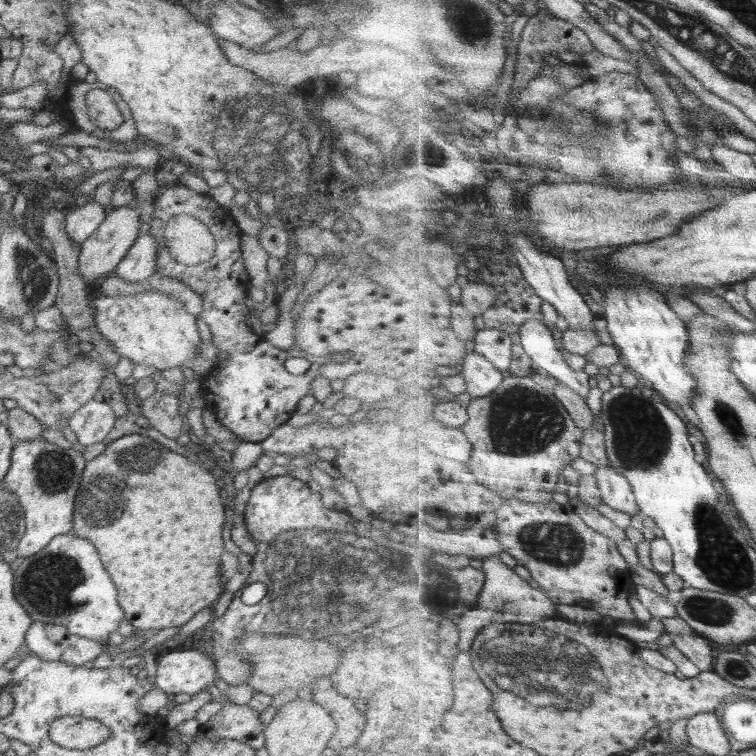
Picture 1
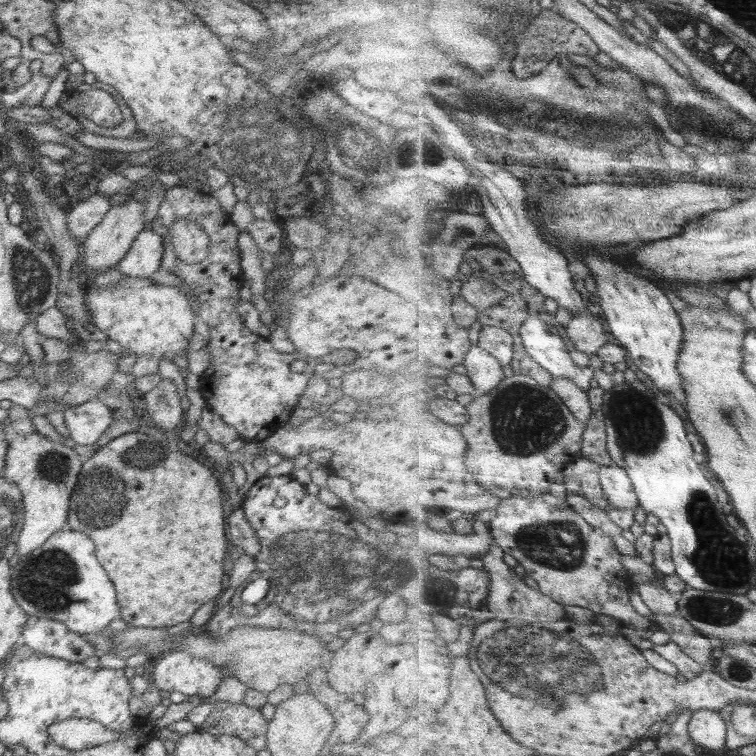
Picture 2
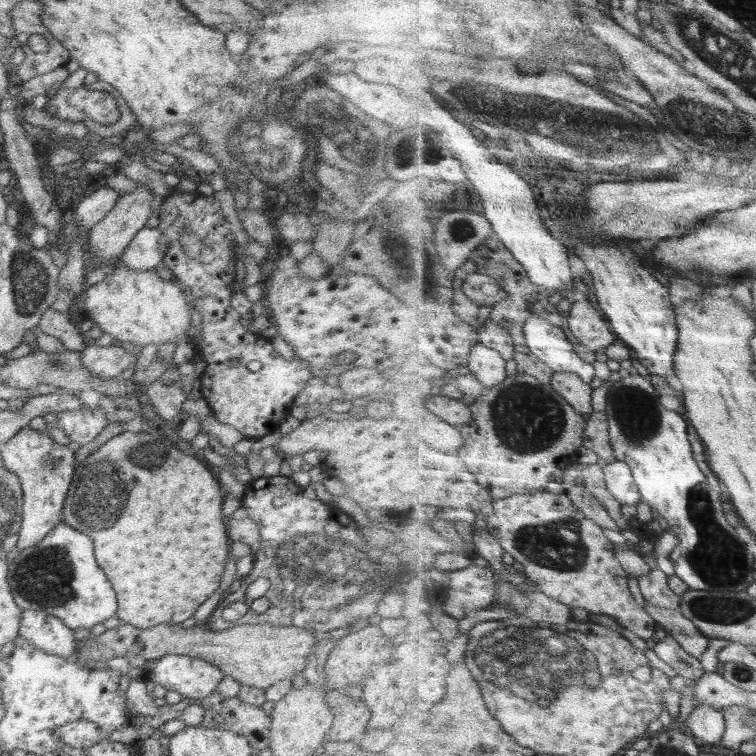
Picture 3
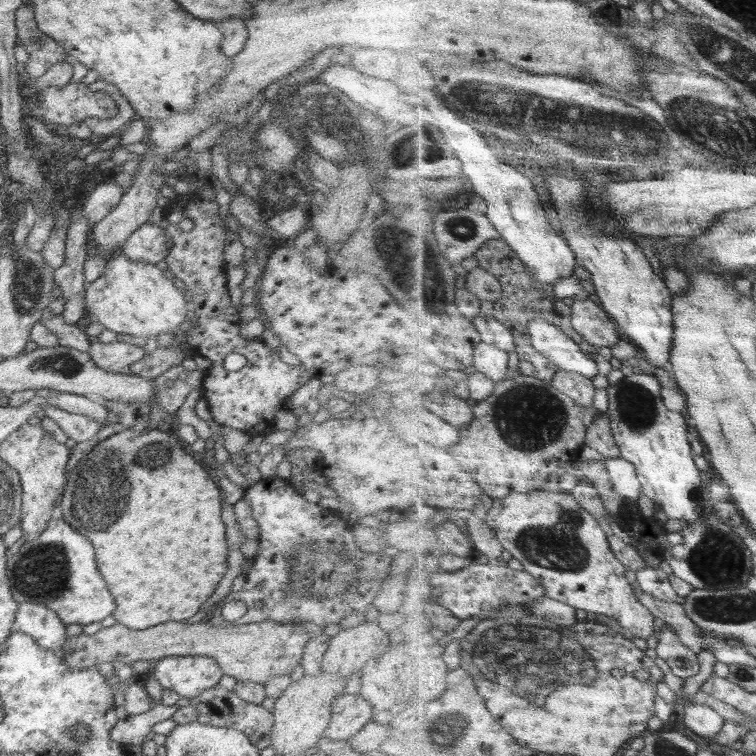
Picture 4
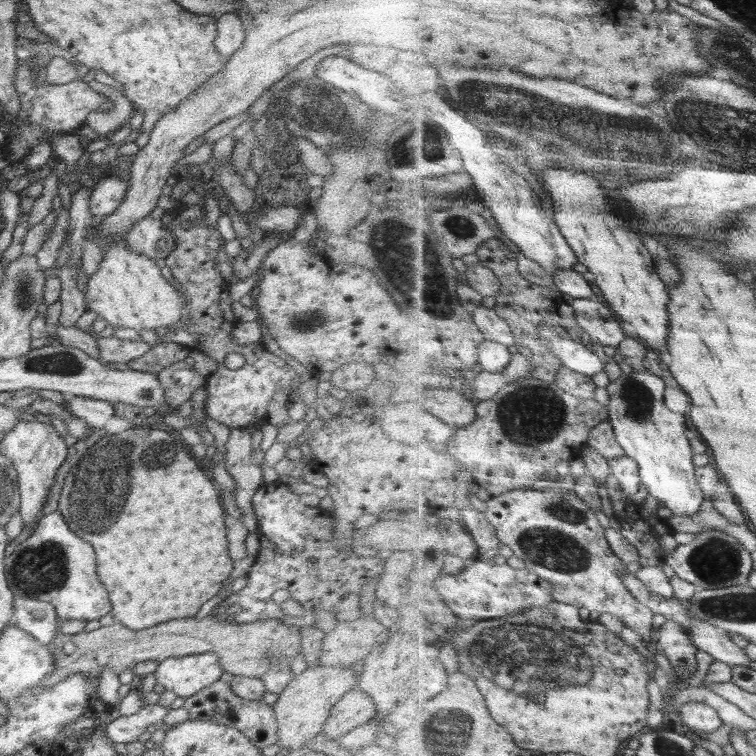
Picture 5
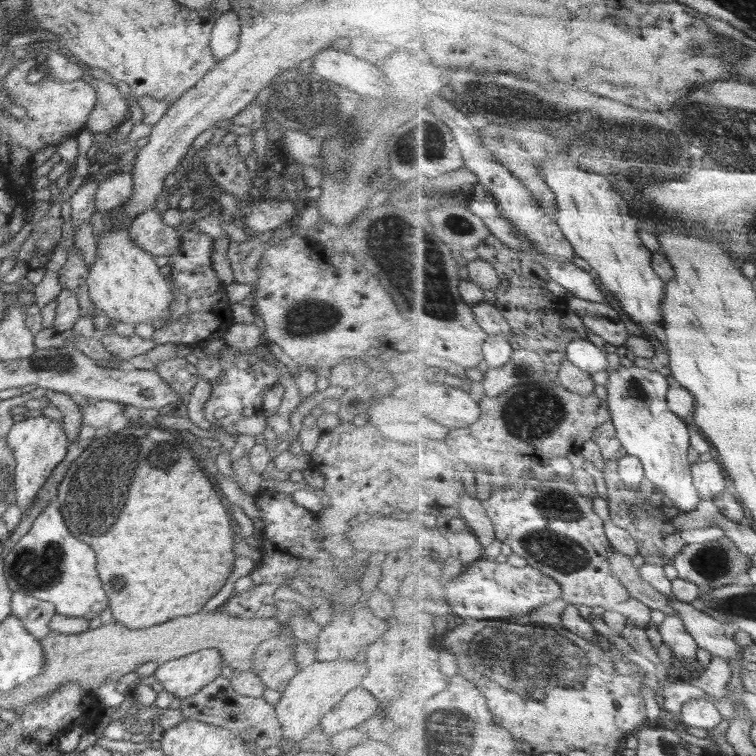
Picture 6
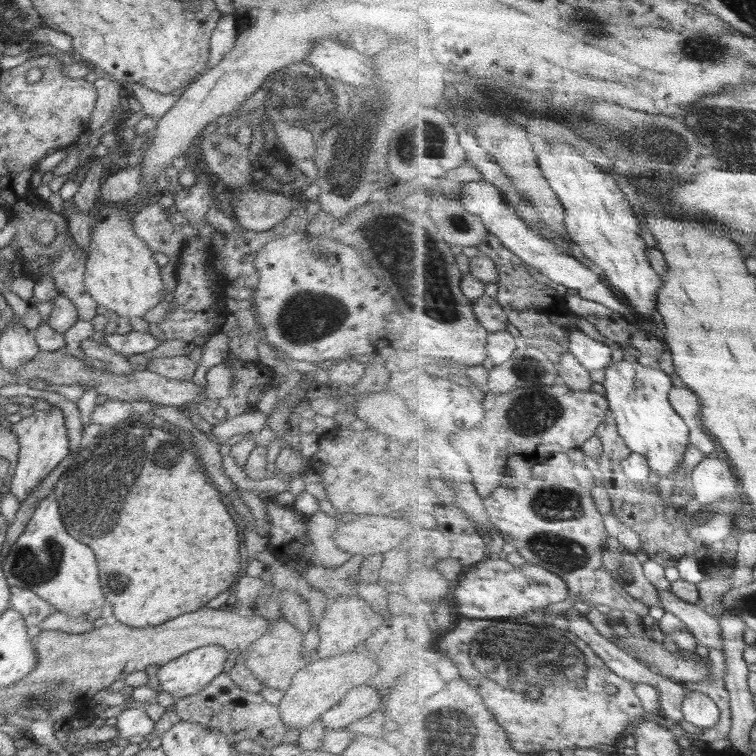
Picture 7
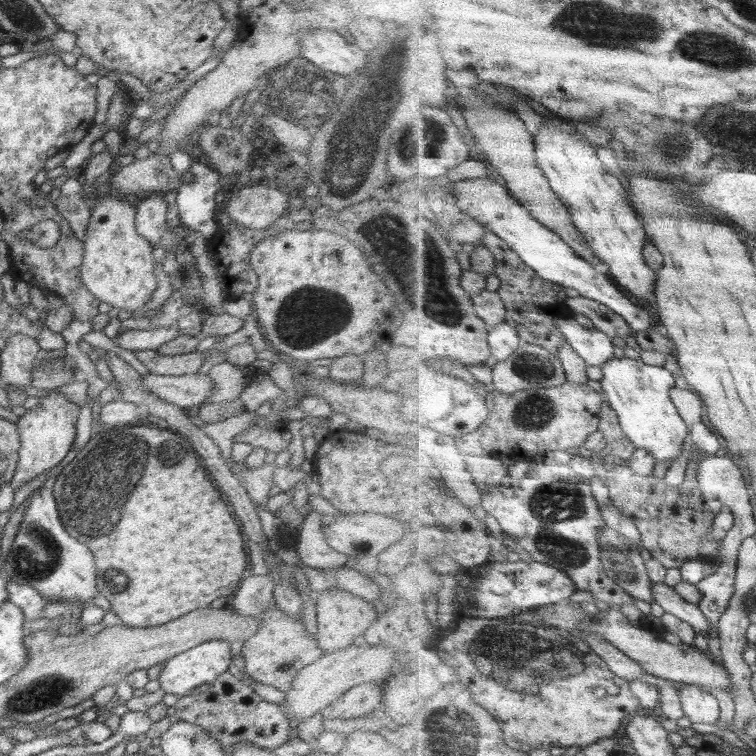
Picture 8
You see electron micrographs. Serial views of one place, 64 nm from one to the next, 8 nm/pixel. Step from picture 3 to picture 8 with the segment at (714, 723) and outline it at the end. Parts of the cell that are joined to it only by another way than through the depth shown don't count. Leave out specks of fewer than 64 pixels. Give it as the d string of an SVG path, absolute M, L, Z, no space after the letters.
M681 685L682 702L686 716L694 722L718 723L723 708L719 698L697 685Z

